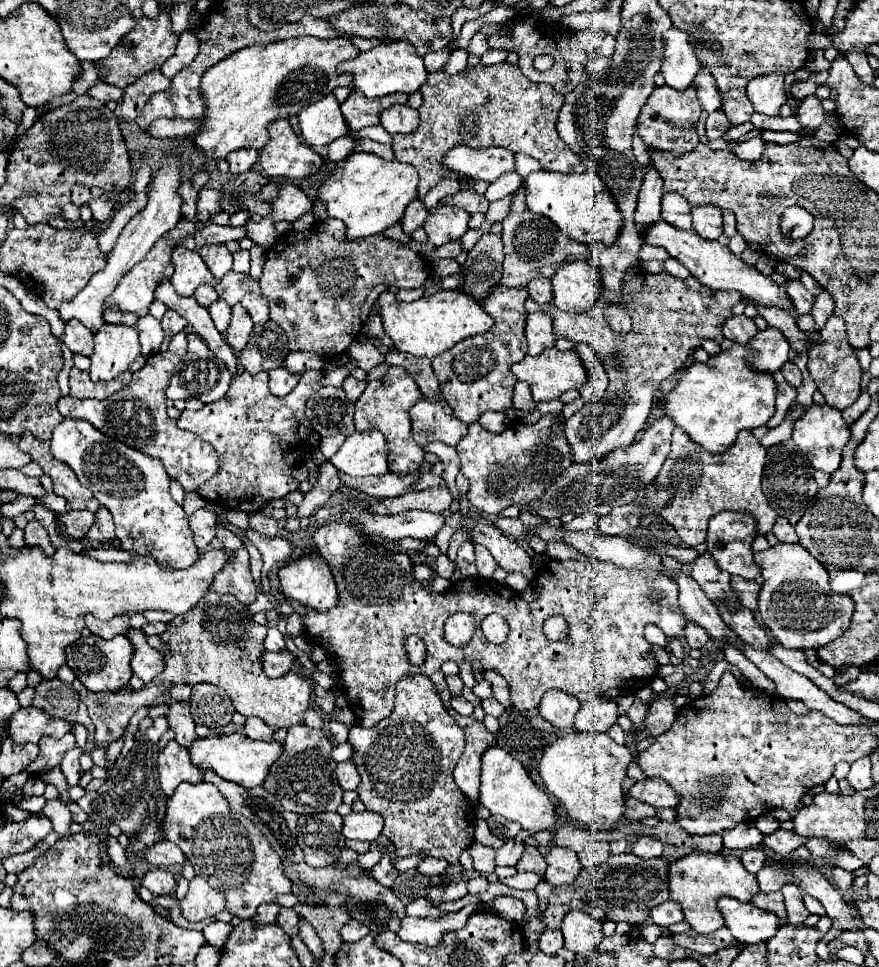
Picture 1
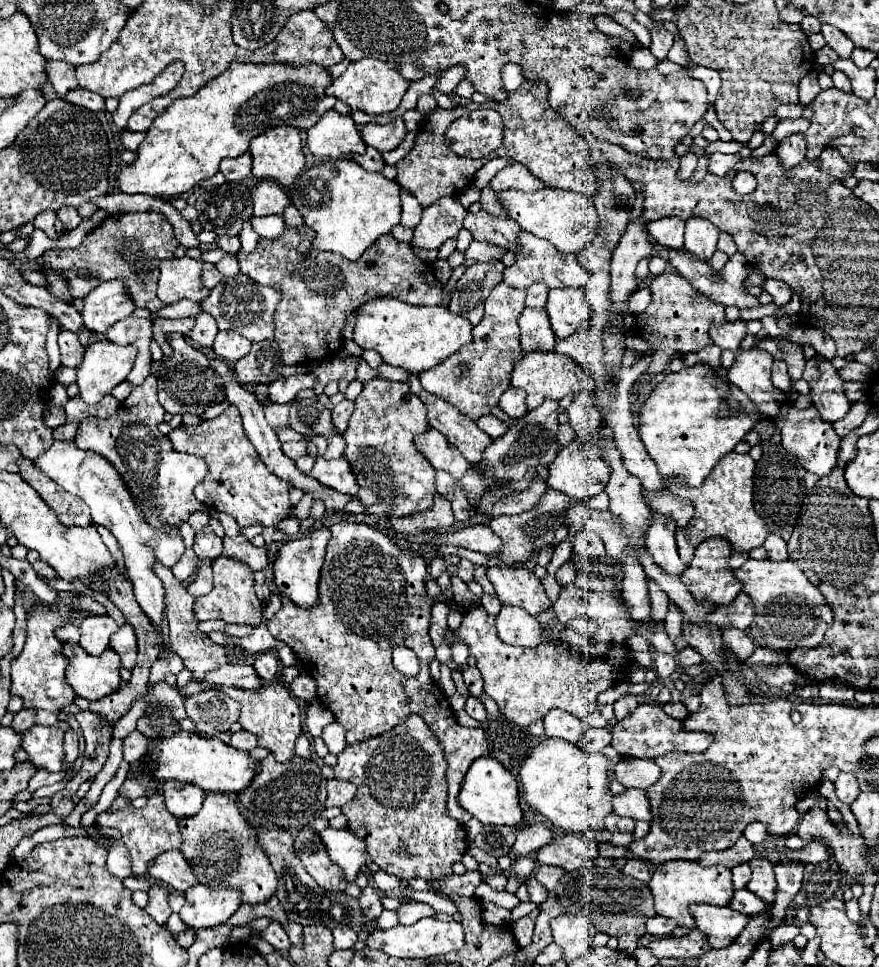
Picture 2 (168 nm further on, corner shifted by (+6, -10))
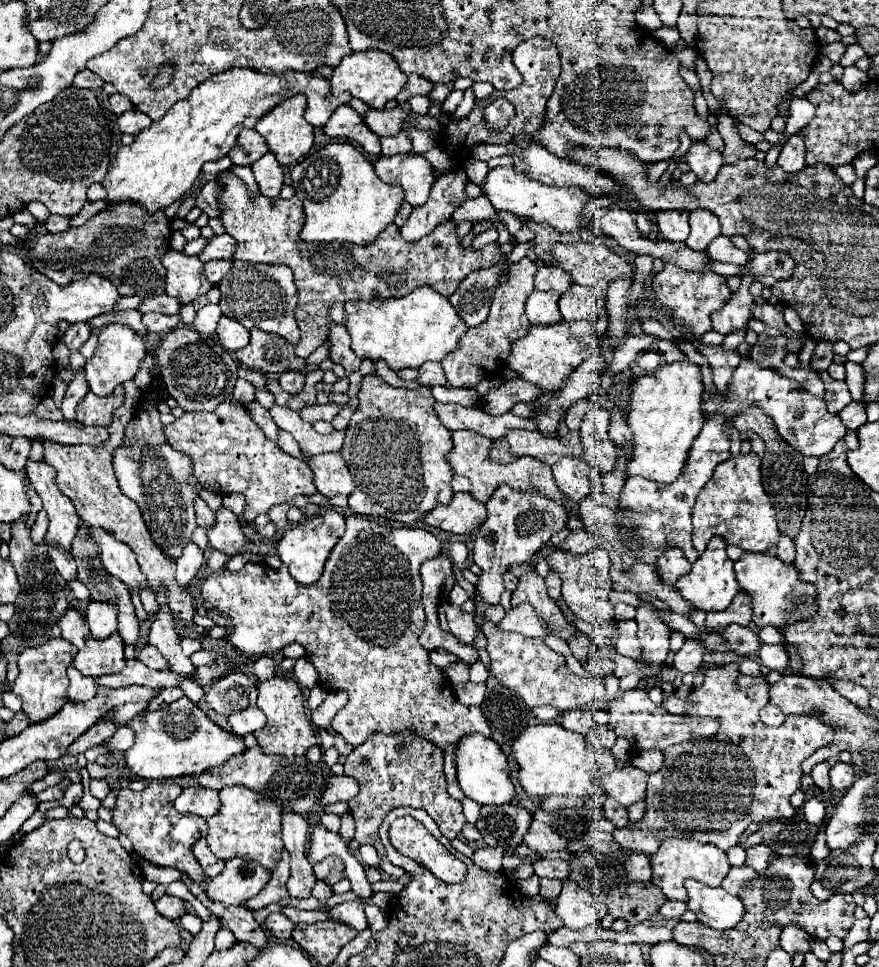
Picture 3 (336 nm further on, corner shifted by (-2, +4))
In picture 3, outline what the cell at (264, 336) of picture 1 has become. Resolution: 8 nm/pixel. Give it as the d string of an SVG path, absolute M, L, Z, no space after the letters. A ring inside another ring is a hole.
M250 330L250 344L236 352L236 358L264 374L282 374L288 372L286 364L290 354L294 352L292 344L278 334L268 334L264 330ZM280 370L280 372L274 372Z

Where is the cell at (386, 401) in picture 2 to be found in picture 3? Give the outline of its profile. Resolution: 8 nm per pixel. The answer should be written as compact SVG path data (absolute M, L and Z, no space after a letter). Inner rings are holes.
M364 376L358 392L358 408L352 414L350 426L346 428L344 446L340 456L344 458L352 480L356 484L354 492L348 496L348 506L360 516L380 516L396 520L402 524L412 524L428 514L438 504L450 504L454 490L450 486L454 470L446 458L452 450L452 432L438 420L432 404L434 398L426 386L408 390L392 388L378 376Z

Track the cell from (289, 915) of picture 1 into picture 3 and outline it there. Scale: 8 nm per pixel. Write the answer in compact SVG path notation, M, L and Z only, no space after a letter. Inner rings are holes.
M274 912L266 918L264 928L278 940L288 940L294 930L294 922L290 922L282 912Z

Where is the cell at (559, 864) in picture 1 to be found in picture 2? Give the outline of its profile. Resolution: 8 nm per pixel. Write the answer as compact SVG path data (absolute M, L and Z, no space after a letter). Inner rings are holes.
M540 864L540 866L536 868L536 872L534 872L534 878L536 878L548 892L552 892L552 890L558 886L558 882L560 882L562 876L564 876L564 870L562 870L562 868L558 868L558 866L546 866L546 864Z

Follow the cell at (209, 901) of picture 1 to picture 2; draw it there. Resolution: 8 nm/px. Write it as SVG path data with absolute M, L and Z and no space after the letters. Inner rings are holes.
M202 884L186 890L186 904L180 910L180 918L190 928L212 928L224 924L234 910L242 904L238 890L208 888Z

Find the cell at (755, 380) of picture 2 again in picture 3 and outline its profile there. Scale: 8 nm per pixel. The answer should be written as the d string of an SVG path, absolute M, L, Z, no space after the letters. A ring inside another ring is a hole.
M750 358L740 360L740 366L734 370L728 382L726 394L702 392L702 398L704 398L702 414L706 422L690 446L686 466L678 479L670 484L660 484L635 475L628 477L624 482L614 516L614 524L618 528L618 540L624 544L624 552L620 554L624 572L630 572L632 564L638 562L656 564L656 558L660 558L664 548L670 546L682 548L684 556L690 562L698 558L698 552L694 552L692 546L690 512L698 492L712 478L714 468L730 458L730 450L726 450L726 440L730 438L728 424L748 406L760 406L766 412L766 416L772 418L774 428L784 438L784 442L788 442L802 456L820 458L828 454L836 446L836 442L846 436L846 428L840 424L840 416L830 414L822 398L812 396L796 380L784 378L768 368L762 368L760 362ZM652 508L660 508L660 512ZM626 522L630 522L630 530L624 530Z

